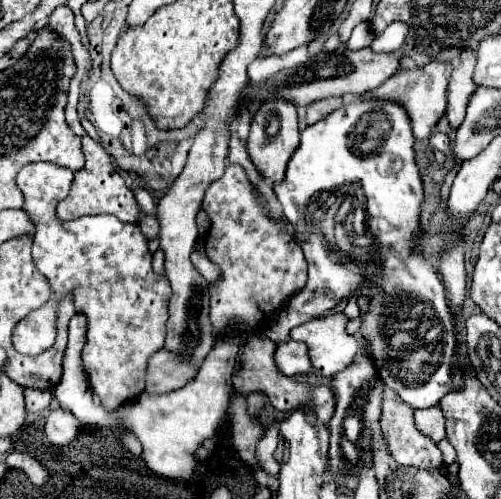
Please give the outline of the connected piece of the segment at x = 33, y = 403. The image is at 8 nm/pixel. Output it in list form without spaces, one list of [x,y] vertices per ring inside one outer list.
[[[32,388],[28,390],[28,394],[26,394],[28,412],[42,412],[42,410],[46,410],[50,404],[52,404],[50,392],[46,392],[46,390],[32,390]]]

